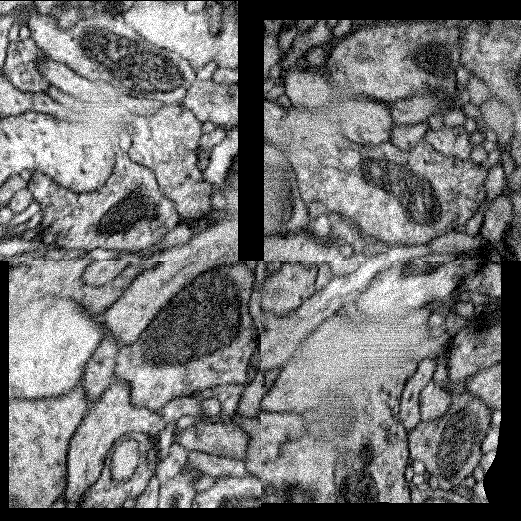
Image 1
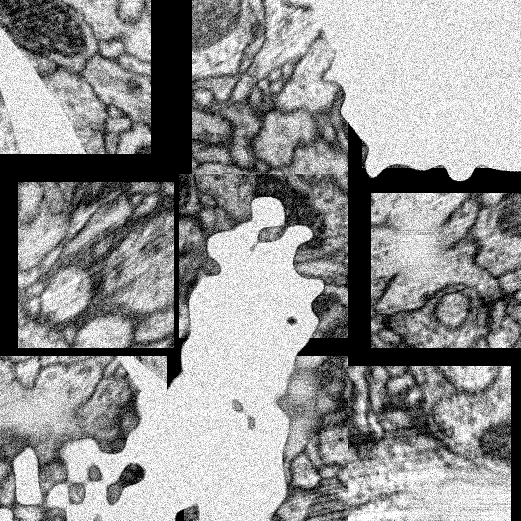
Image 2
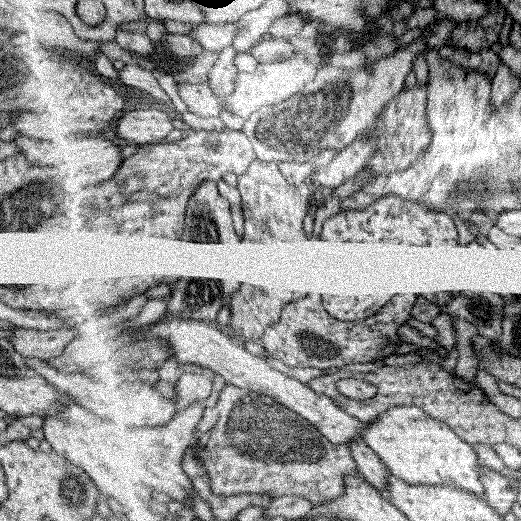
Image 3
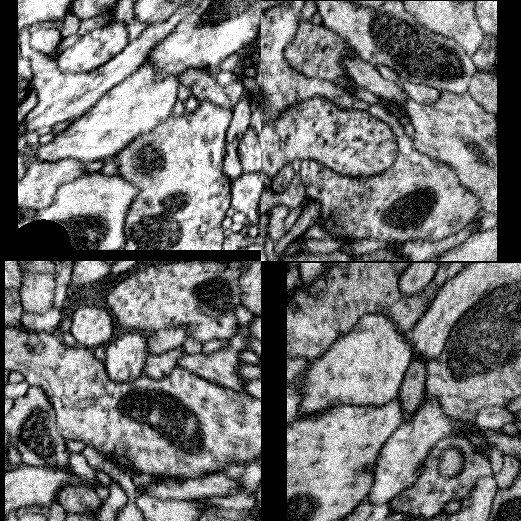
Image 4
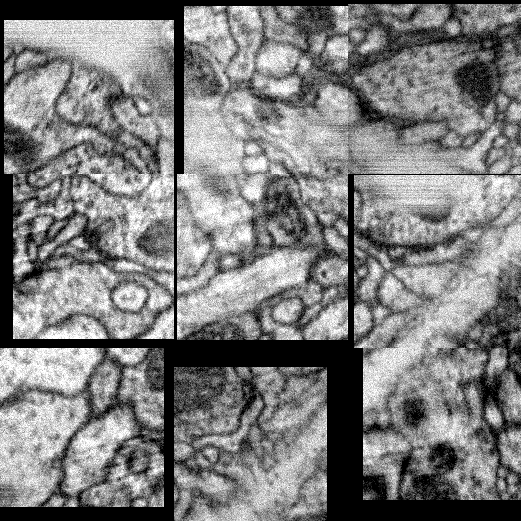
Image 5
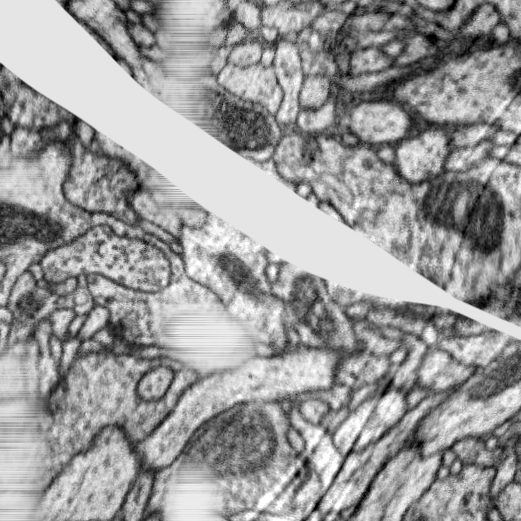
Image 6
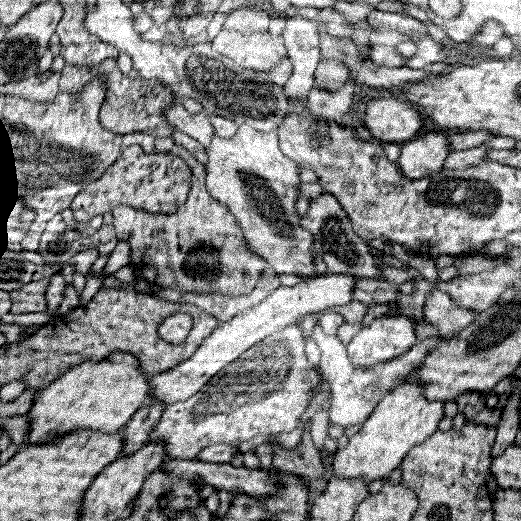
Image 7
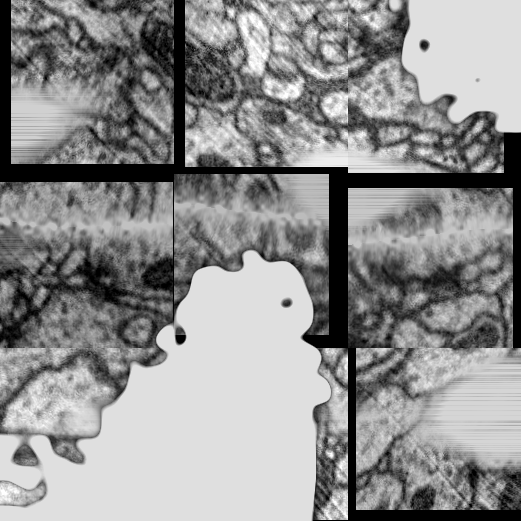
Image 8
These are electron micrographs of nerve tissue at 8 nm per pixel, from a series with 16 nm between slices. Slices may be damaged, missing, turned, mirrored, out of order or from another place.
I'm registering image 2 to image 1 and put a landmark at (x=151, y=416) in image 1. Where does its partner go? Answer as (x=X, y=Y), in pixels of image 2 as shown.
(x=491, y=279)

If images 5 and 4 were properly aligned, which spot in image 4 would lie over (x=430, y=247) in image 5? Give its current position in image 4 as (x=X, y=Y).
(x=180, y=480)

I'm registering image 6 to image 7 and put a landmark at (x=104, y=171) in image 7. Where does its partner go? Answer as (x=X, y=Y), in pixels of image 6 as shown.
(x=74, y=240)

